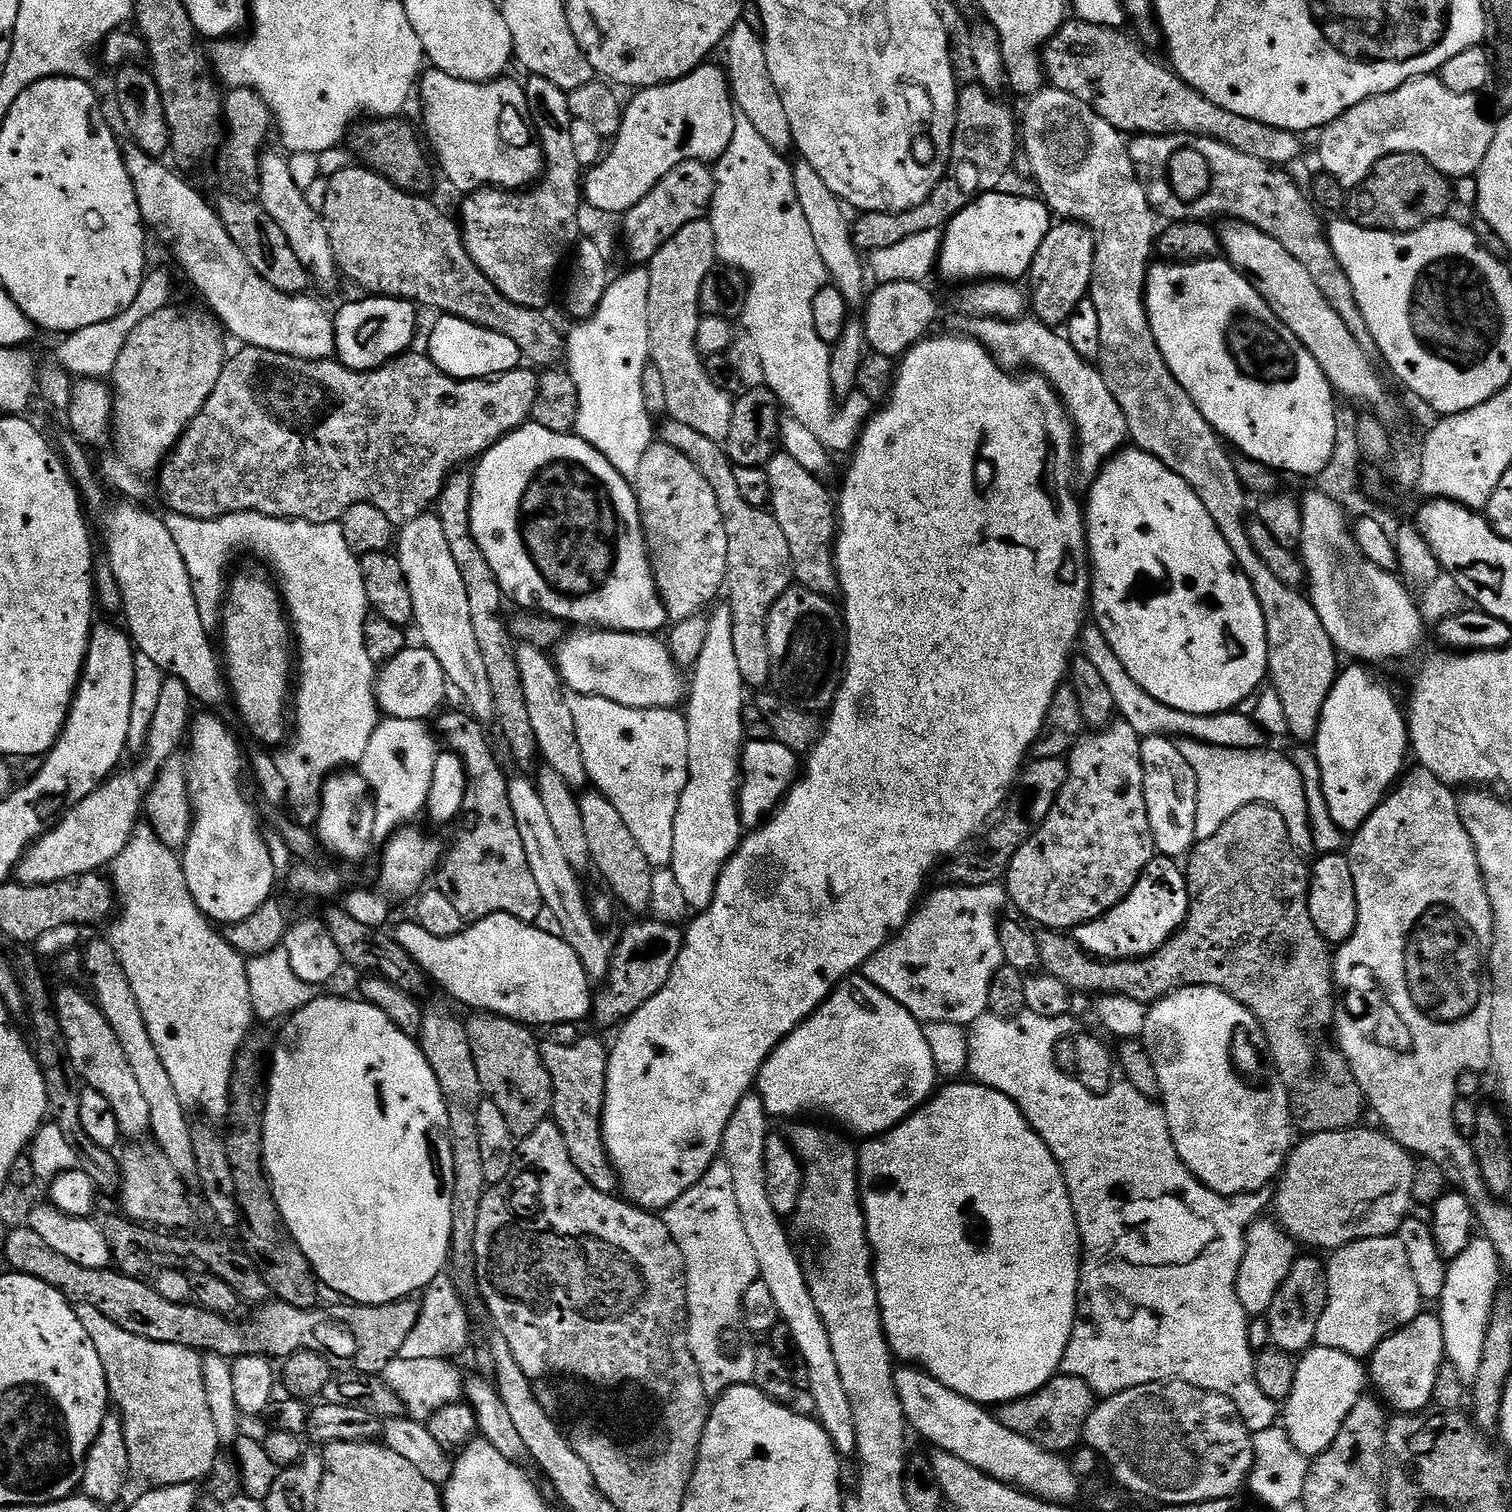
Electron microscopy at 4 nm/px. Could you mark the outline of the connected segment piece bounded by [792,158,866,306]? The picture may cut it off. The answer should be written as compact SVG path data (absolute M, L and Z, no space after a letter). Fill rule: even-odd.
M804 158L797 161L792 164L794 190L798 194L798 206L802 206L802 214L806 214L806 223L809 224L810 234L814 237L814 246L818 246L818 255L826 266L831 283L841 292L845 302L849 306L863 305L866 300L866 290L864 292L866 260L852 245L852 225L850 216L844 213L845 205L839 196L832 193L832 188L826 186L815 164L809 164Z

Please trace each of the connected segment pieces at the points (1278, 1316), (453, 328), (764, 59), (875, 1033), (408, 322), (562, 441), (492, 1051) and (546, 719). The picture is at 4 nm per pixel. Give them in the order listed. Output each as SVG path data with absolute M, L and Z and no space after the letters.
M1301 1255L1293 1260L1290 1274L1274 1294L1266 1319L1269 1324L1271 1343L1284 1352L1303 1354L1316 1344L1318 1322L1328 1301L1328 1274L1325 1261Z
M444 314L439 319L428 336L426 352L447 376L453 376L455 380L499 378L505 372L514 372L521 367L520 351L514 342L510 342L510 338L494 334L494 330L474 326L457 316Z
M741 18L732 27L726 41L728 48L728 86L732 94L732 102L736 106L737 113L750 118L750 126L774 146L774 150L781 154L793 151L792 117L786 114L786 106L781 92L776 88L776 78L770 74L768 65L768 50L766 40L747 24L747 19Z
M853 974L849 976L847 980L842 981L839 986L833 988L831 994L820 1003L819 1008L814 1010L814 1014L807 1016L783 1042L768 1055L766 1062L760 1067L760 1073L756 1076L754 1092L755 1095L762 1098L764 1108L767 1110L769 1117L796 1116L792 1118L820 1118L816 1116L829 1116L829 1118L833 1120L831 1123L833 1125L841 1124L841 1126L836 1126L843 1129L845 1133L853 1132L856 1136L871 1138L873 1136L884 1135L884 1133L889 1132L895 1124L900 1124L905 1118L912 1115L912 1113L923 1106L927 1100L932 1099L937 1088L938 1077L936 1075L936 1067L934 1066L934 1058L930 1055L930 1046L926 1043L924 1030L920 1021L913 1018L901 1004L894 1002L894 998L890 998L890 994L878 990L878 986L870 983L863 974Z
M369 295L368 300L356 300L353 304L344 304L340 313L335 313L336 325L336 350L335 359L349 368L352 372L372 372L384 364L389 364L397 356L405 355L413 347L416 340L416 312L417 305L411 300L396 300L392 296Z
M525 426L516 429L510 437L510 442L501 442L494 445L490 451L485 452L483 456L479 457L478 463L475 465L474 475L472 478L472 505L470 506L470 522L472 523L472 533L478 542L478 546L482 550L482 554L486 554L486 562L490 562L490 570L494 570L494 574L498 578L500 588L504 592L505 597L509 601L512 600L516 604L521 604L521 609L531 610L533 613L549 617L561 622L572 624L588 624L584 626L595 626L600 630L611 630L613 632L639 632L641 634L656 634L659 633L659 628L663 624L669 623L668 615L664 609L664 604L660 600L660 595L656 589L656 583L652 577L652 564L648 560L648 548L644 545L644 531L640 525L640 511L638 510L638 502L636 501L635 487L622 474L618 474L618 470L614 470L614 466L610 466L610 462L606 462L606 458L598 450L594 450L594 446L590 446L581 436L569 434L567 432L551 432L545 428L538 428L535 426Z
M477 1011L467 1017L468 1041L478 1068L478 1082L482 1082L484 1096L506 1118L510 1134L523 1138L534 1134L543 1120L549 1119L552 1110L552 1083L550 1074L540 1058L540 1044L531 1027L495 1016L492 1012Z
M521 643L516 649L518 674L522 674L522 694L526 694L526 711L530 713L530 726L534 726L534 738L543 763L560 774L573 790L580 790L589 783L586 762L582 762L582 746L578 746L578 730L574 730L574 714L570 714L564 681L557 672L553 657L545 649Z

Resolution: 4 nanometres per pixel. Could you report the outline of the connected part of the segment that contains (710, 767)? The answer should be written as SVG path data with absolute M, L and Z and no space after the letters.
M727 606L720 608L713 607L708 619L708 629L706 630L706 642L703 643L702 652L698 655L698 660L691 669L692 684L690 680L690 691L686 696L686 715L688 717L688 737L690 738L690 750L688 751L688 781L686 782L686 790L682 790L682 798L678 802L678 814L674 814L674 854L672 855L671 870L674 878L678 878L678 886L685 896L689 909L693 913L699 914L704 912L710 906L710 902L714 902L714 894L718 886L718 878L722 874L722 870L726 866L726 862L732 857L737 848L740 846L742 839L742 829L740 827L740 807L738 805L738 785L742 780L742 749L746 743L744 738L744 705L746 703L746 685L742 678L742 673L738 671L738 662L734 655L734 624L730 618L730 610Z

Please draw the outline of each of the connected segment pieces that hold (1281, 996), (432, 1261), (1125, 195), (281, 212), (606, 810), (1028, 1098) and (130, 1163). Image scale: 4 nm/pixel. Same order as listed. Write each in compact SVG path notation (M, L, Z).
M1247 804L1239 808L1210 838L1199 841L1188 852L1186 856L1188 868L1186 875L1188 878L1188 917L1184 919L1184 927L1176 932L1172 937L1163 944L1158 951L1153 952L1150 956L1143 956L1141 960L1097 960L1095 956L1090 956L1080 949L1073 939L1066 937L1056 930L1044 930L1039 933L1037 939L1038 950L1040 951L1040 968L1047 975L1058 978L1073 994L1080 992L1094 992L1101 996L1116 995L1125 996L1140 1002L1145 1006L1151 1006L1157 1000L1164 996L1169 996L1171 992L1176 992L1179 988L1189 988L1195 984L1209 984L1212 988L1222 990L1230 994L1242 1006L1246 1006L1252 1012L1253 1021L1262 1026L1262 1030L1268 1039L1268 1054L1271 1063L1274 1065L1275 1075L1279 1083L1283 1084L1284 1089L1288 1091L1288 1106L1290 1109L1290 1120L1297 1129L1301 1128L1301 1133L1311 1134L1313 1132L1343 1132L1345 1128L1355 1128L1361 1123L1360 1115L1366 1112L1366 1097L1363 1090L1358 1086L1354 1078L1352 1068L1348 1064L1344 1053L1339 1047L1334 1046L1334 985L1332 983L1332 962L1333 953L1330 951L1330 945L1327 940L1318 934L1314 922L1310 918L1308 909L1308 885L1310 883L1310 868L1306 863L1305 857L1296 852L1290 844L1290 834L1286 830L1286 822L1282 822L1282 814L1274 810L1269 804Z
M324 996L313 998L304 1008L293 1012L287 1017L284 1033L278 1036L274 1044L274 1051L270 1061L270 1075L268 1081L268 1095L264 1105L264 1167L267 1171L269 1180L272 1181L272 1192L276 1195L276 1205L280 1208L280 1213L284 1219L284 1225L290 1230L290 1234L296 1239L296 1244L306 1254L310 1266L316 1271L316 1279L321 1285L324 1284L332 1292L337 1292L337 1297L353 1304L393 1304L395 1300L403 1300L411 1297L413 1294L423 1293L428 1284L438 1278L440 1273L445 1271L446 1265L450 1260L452 1250L452 1191L454 1190L454 1158L452 1157L452 1147L448 1137L448 1119L446 1118L446 1102L442 1098L442 1090L438 1090L438 1078L434 1070L430 1070L430 1062L426 1062L424 1052L421 1050L419 1043L413 1037L407 1036L382 1010L374 1006L365 1004L359 998L353 1000L339 1000L336 996Z
M1041 88L1027 104L1028 109L1025 110L1024 116L1022 112L1022 156L1023 159L1024 156L1028 159L1028 164L1032 167L1032 176L1040 187L1039 195L1057 217L1084 225L1092 231L1092 237L1096 240L1090 299L1098 312L1101 335L1098 367L1106 386L1110 386L1110 394L1114 394L1118 406L1122 406L1122 414L1126 414L1131 443L1146 454L1158 458L1158 462L1162 462L1170 470L1174 470L1174 474L1178 474L1178 478L1182 478L1186 486L1190 486L1190 490L1194 490L1194 494L1202 498L1206 514L1214 518L1222 538L1226 538L1226 546L1230 546L1234 554L1236 565L1246 574L1258 598L1258 606L1262 606L1262 618L1266 618L1268 676L1270 684L1272 680L1271 687L1280 699L1288 723L1288 732L1294 739L1300 740L1296 742L1315 741L1322 706L1338 675L1338 653L1330 634L1326 634L1326 626L1322 626L1322 618L1318 618L1307 595L1286 586L1286 582L1281 582L1270 571L1270 566L1266 566L1266 562L1262 562L1262 558L1254 554L1254 546L1250 546L1246 515L1244 516L1249 497L1243 482L1238 478L1235 463L1232 458L1228 458L1221 437L1208 425L1206 418L1202 418L1190 394L1186 394L1184 387L1176 381L1174 374L1166 366L1162 350L1158 350L1158 342L1148 326L1144 286L1148 279L1150 261L1153 259L1151 256L1154 256L1154 245L1158 239L1158 217L1146 198L1142 182L1136 177L1125 137L1117 128L1110 126L1106 118L1086 106L1086 102L1057 88Z
M271 150L265 151L260 157L260 179L258 189L260 196L258 203L282 226L282 234L290 242L294 254L298 254L298 262L308 271L309 277L320 284L328 284L335 276L338 276L334 250L330 246L330 238L326 234L323 215L312 204L308 204L309 197L296 183L294 178L290 178L290 166L288 156L279 156Z
M584 790L579 793L578 799L582 810L582 826L586 829L586 842L590 845L591 867L600 871L601 878L608 883L607 891L613 897L616 895L630 911L640 912L636 914L647 913L650 909L650 878L654 869L652 863L646 858L646 854L642 854L642 846L634 842L634 834L630 834L626 822L622 822L622 814L618 814L618 810L614 810L612 803L600 792Z
M1023 1011L1019 1016L993 1016L985 1014L977 1018L968 1028L968 1072L971 1079L978 1084L984 1084L987 1088L998 1090L1006 1094L1020 1107L1020 1113L1030 1122L1030 1126L1046 1142L1050 1154L1058 1162L1058 1166L1064 1175L1064 1181L1070 1194L1070 1202L1074 1206L1074 1214L1080 1231L1080 1297L1076 1299L1076 1321L1070 1334L1070 1342L1066 1346L1066 1354L1060 1363L1060 1372L1066 1376L1082 1378L1092 1387L1093 1393L1101 1397L1113 1396L1115 1392L1130 1390L1134 1386L1143 1384L1155 1384L1161 1380L1181 1380L1190 1386L1198 1386L1202 1390L1217 1392L1228 1396L1234 1403L1240 1417L1244 1419L1244 1425L1248 1431L1255 1434L1267 1428L1277 1427L1278 1404L1277 1401L1266 1398L1258 1382L1254 1378L1254 1351L1250 1348L1248 1326L1250 1317L1244 1311L1242 1302L1236 1293L1238 1282L1238 1270L1242 1266L1242 1254L1244 1253L1244 1238L1248 1234L1248 1228L1256 1223L1260 1212L1264 1207L1269 1207L1270 1200L1264 1197L1263 1191L1247 1192L1241 1196L1223 1196L1205 1186L1191 1170L1184 1165L1182 1158L1178 1158L1178 1150L1172 1141L1172 1135L1168 1129L1168 1123L1164 1117L1163 1107L1155 1099L1148 1099L1134 1090L1132 1085L1125 1082L1113 1083L1112 1087L1102 1096L1096 1096L1090 1090L1086 1090L1076 1081L1075 1075L1068 1075L1055 1065L1054 1048L1059 1039L1066 1036L1064 1030L1065 1017L1042 1018L1042 1014L1034 1014Z
M129 1145L120 1154L121 1183L120 1196L122 1198L121 1211L136 1223L164 1230L182 1230L188 1226L194 1216L192 1200L185 1186L185 1179L174 1170L163 1151L155 1145Z

